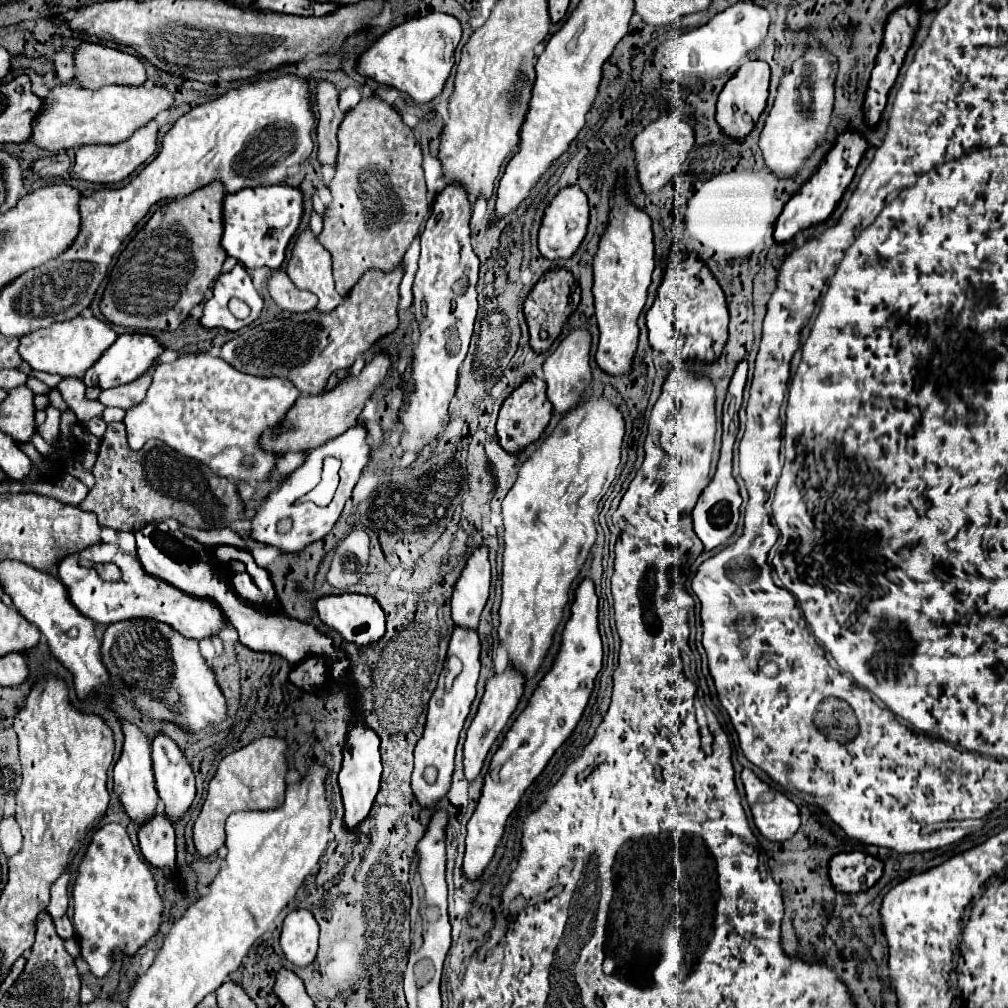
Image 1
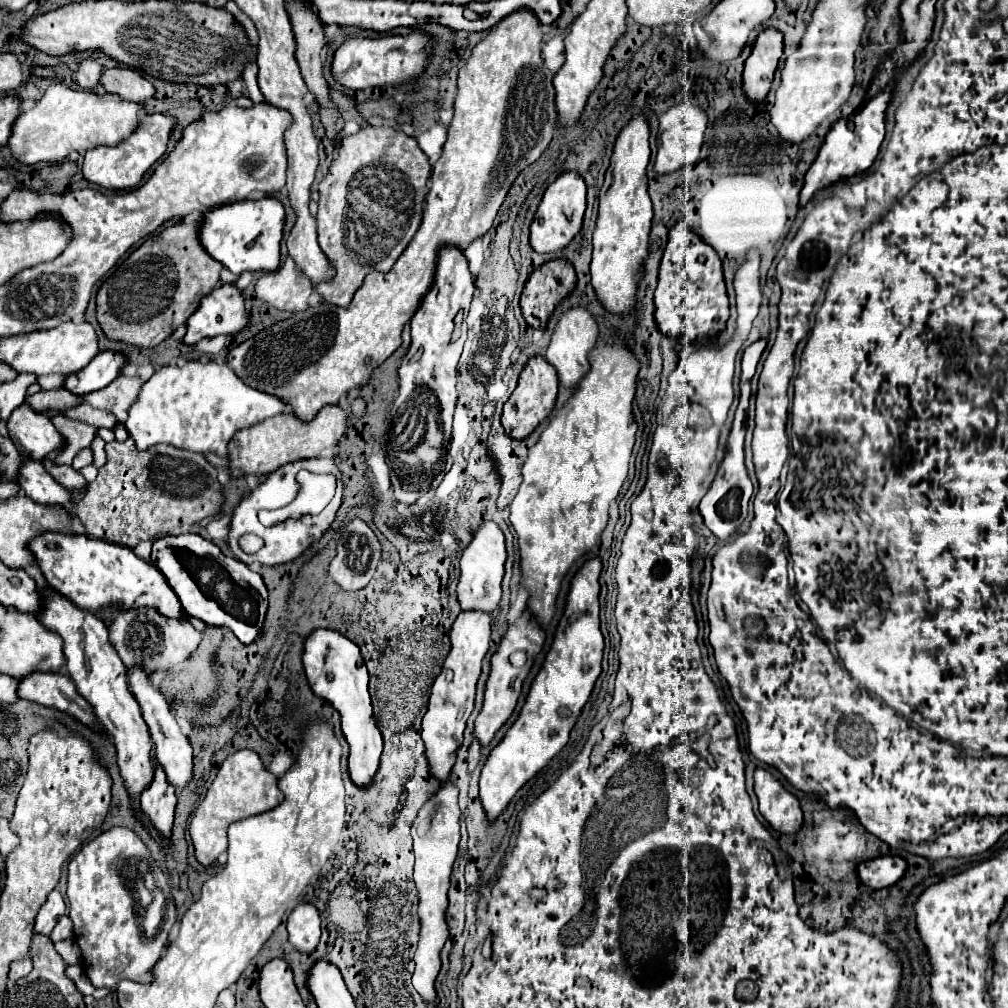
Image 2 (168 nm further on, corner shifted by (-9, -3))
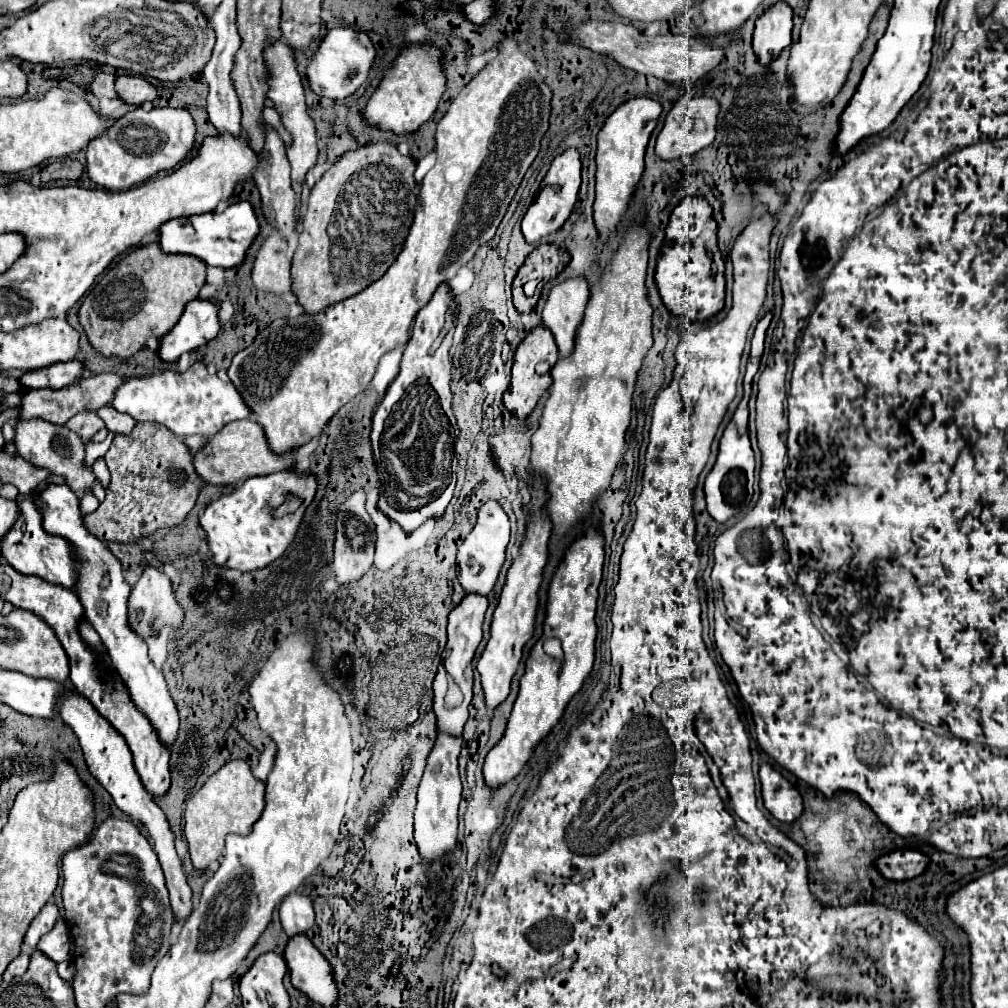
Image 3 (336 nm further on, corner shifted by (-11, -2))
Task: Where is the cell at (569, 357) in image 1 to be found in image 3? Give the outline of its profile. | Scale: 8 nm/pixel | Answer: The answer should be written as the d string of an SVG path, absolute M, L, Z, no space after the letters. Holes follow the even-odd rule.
M584 277L558 281L548 291L548 299L542 309L542 323L552 331L560 355L568 355L572 351L588 297L590 289Z

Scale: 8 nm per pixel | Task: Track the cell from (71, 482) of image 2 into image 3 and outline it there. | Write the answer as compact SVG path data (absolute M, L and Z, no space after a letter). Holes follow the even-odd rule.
M92 493L80 495L80 511L82 511L82 515L88 515L88 513L96 511L98 505L100 505L100 503L98 503L98 499L96 499Z

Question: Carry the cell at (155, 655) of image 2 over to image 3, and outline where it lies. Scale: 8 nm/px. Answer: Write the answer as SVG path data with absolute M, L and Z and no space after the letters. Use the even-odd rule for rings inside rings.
M146 567L132 587L130 595L130 625L140 637L150 637L152 621L156 621L156 633L164 625L180 627L184 617L182 607L176 603L170 577L156 567Z

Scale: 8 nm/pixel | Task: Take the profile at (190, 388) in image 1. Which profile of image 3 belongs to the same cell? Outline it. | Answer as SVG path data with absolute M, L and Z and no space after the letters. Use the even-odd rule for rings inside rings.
M194 363L186 373L164 371L156 377L128 379L116 389L108 407L128 413L136 421L156 421L168 427L180 439L194 433L212 437L230 421L252 417L234 385L230 381L222 383L218 375L210 375L204 363Z

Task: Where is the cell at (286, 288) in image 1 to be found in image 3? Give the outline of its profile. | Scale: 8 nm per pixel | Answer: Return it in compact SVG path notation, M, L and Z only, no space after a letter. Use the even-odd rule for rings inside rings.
M270 233L256 253L252 267L252 283L272 293L292 293L290 285L290 259L288 245L278 233Z

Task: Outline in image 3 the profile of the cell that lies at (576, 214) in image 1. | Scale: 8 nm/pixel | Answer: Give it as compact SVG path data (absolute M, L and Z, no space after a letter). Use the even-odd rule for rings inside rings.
M566 149L562 151L550 165L544 181L542 181L542 189L540 195L536 197L536 201L528 207L524 219L522 219L522 233L526 237L528 243L538 243L544 235L550 235L554 231L558 231L564 221L570 217L574 203L578 199L578 189L580 189L580 155L576 149Z

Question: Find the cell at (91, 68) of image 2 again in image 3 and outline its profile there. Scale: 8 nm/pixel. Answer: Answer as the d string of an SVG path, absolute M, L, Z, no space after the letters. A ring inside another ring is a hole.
M98 71L96 73L96 77L94 77L94 81L92 81L92 93L96 95L96 97L116 97L116 91L114 91L114 75L110 75L110 73L102 73L102 71Z

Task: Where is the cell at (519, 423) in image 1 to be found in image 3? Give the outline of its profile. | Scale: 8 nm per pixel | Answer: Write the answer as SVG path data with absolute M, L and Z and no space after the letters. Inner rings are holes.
M538 325L538 327L534 327L532 331L526 333L526 337L522 339L522 343L518 345L518 349L514 353L514 363L512 363L512 373L510 373L510 387L504 393L504 397L502 397L504 407L512 415L516 415L516 417L528 417L528 413L532 413L532 409L536 407L538 399L552 385L550 373L542 373L542 375L536 373L536 365L542 363L542 361L548 363L548 365L554 365L558 361L558 349L556 349L556 343L554 343L554 337L552 337L550 329L544 327L544 325Z

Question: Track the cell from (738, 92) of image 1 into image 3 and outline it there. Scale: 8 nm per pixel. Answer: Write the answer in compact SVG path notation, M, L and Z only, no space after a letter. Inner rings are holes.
M784 1L768 7L754 27L754 53L760 63L774 61L792 43L792 7Z

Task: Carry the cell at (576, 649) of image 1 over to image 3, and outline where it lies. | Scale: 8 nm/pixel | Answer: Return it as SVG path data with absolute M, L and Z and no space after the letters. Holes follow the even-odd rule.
M598 527L586 529L586 533L576 539L566 551L556 567L546 599L546 619L542 637L530 649L526 659L524 675L520 677L520 691L514 701L508 727L498 745L488 753L484 763L484 779L490 787L500 787L506 781L514 779L524 763L530 759L534 747L550 733L564 713L566 703L580 691L584 679L594 665L594 639L596 639L596 599L598 585L602 581L602 563L604 563L604 537ZM556 637L562 641L562 659L554 659L544 653L542 641Z

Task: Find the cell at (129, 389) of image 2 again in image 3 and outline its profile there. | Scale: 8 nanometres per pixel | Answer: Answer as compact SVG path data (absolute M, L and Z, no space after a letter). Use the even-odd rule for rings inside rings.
M100 373L100 375L90 375L82 377L78 383L62 387L62 389L28 389L22 393L22 403L18 407L18 421L28 421L28 419L44 419L54 425L64 425L70 417L74 417L80 411L86 409L100 409L108 405L112 399L112 393L116 391L116 385L122 385L124 379L114 375L114 373Z

